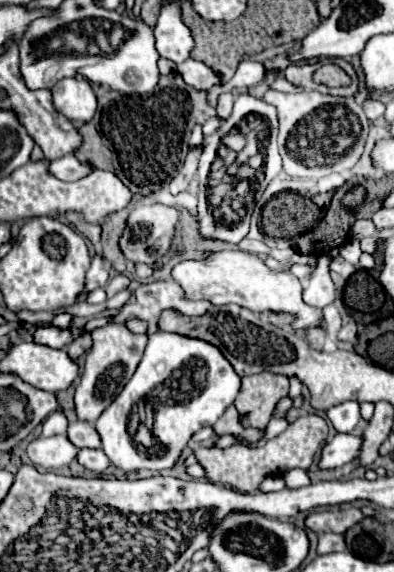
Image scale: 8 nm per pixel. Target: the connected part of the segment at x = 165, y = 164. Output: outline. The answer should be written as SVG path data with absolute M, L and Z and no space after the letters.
M164 75L160 79L160 93L152 93L150 97L130 97L104 85L96 89L96 97L98 113L94 121L80 127L84 145L78 149L76 157L102 171L114 171L114 175L118 175L122 183L134 191L130 207L108 215L102 223L102 253L114 265L114 269L122 273L126 269L126 257L118 247L118 239L126 229L130 211L142 201L144 195L154 191L156 183L170 181L178 173L178 165L180 159L184 161L186 157L188 139L194 125L204 123L208 117L216 115L216 109L210 107L204 93L188 87L180 75Z

